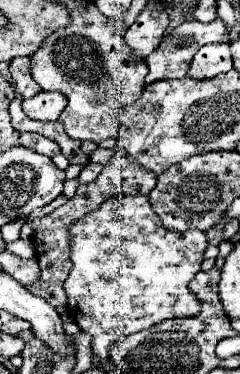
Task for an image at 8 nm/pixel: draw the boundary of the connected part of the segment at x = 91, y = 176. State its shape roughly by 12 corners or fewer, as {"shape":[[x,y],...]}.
{"shape":[[88,163],[78,183],[92,183],[102,171],[102,165]]}

